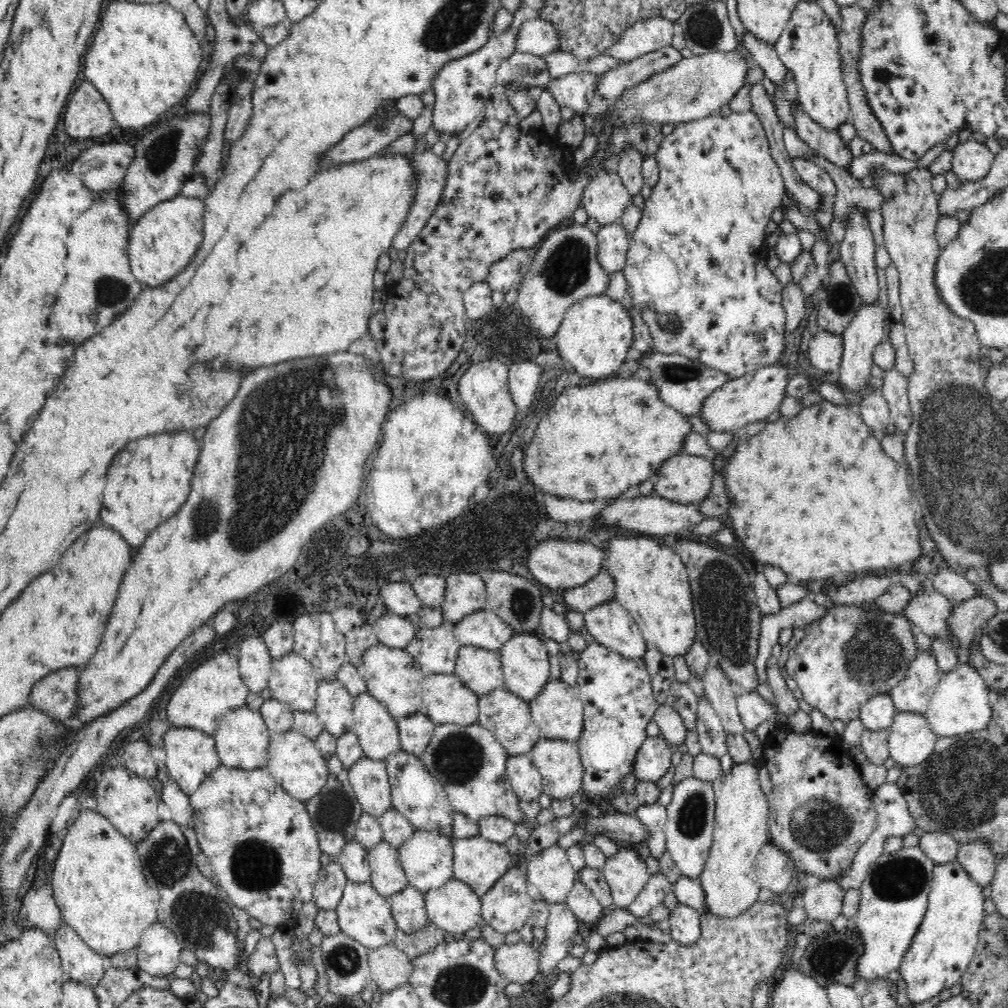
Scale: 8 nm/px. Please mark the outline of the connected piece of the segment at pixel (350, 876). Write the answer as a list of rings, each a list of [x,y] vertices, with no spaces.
[[[348,842],[334,862],[343,869],[347,881],[364,884],[371,881],[371,867],[367,860],[368,850],[358,842]]]

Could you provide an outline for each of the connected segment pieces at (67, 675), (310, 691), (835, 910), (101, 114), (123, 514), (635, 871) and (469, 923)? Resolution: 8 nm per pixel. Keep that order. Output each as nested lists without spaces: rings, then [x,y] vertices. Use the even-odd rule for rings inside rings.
[[[68,666],[48,674],[31,688],[28,703],[44,714],[62,721],[69,728],[82,726],[75,718],[79,672],[80,668]]]
[[[294,651],[272,662],[268,682],[271,698],[286,703],[292,711],[313,710],[318,683],[312,664]]]
[[[824,879],[814,888],[806,887],[799,900],[806,909],[807,918],[832,922],[842,914],[845,892],[836,880]]]
[[[88,80],[80,82],[80,86],[68,96],[64,112],[64,128],[72,139],[98,140],[112,132],[114,120],[110,106]]]
[[[188,432],[146,436],[128,444],[108,468],[108,484],[104,490],[104,508],[100,518],[104,524],[122,535],[128,545],[141,547],[156,526],[174,516],[190,494],[190,480],[198,462],[198,440]]]
[[[620,848],[614,856],[607,858],[601,872],[609,885],[613,908],[620,909],[626,909],[651,878],[638,850],[631,848]]]
[[[456,878],[424,893],[424,904],[429,922],[444,932],[465,933],[483,921],[481,898]]]

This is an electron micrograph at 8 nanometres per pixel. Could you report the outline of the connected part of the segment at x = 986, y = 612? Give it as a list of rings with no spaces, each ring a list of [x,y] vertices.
[[[981,594],[968,600],[954,603],[952,614],[947,620],[947,629],[959,642],[958,664],[967,663],[972,640],[979,638],[985,622],[998,614],[998,606]]]

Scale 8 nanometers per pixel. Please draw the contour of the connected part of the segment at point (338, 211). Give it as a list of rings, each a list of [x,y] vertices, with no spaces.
[[[382,153],[364,160],[352,161],[350,164],[338,164],[328,170],[324,168],[316,174],[316,180],[312,180],[302,192],[292,190],[286,196],[282,196],[276,202],[276,208],[272,210],[272,214],[256,230],[256,234],[240,248],[240,252],[238,252],[240,272],[234,276],[228,296],[220,304],[212,306],[212,312],[210,312],[210,318],[208,318],[208,324],[204,330],[206,332],[204,344],[198,348],[196,360],[204,362],[204,360],[212,360],[212,358],[224,354],[224,356],[228,356],[228,362],[230,362],[230,358],[234,358],[238,368],[258,368],[258,366],[270,366],[270,364],[278,364],[278,362],[292,360],[292,358],[318,357],[348,351],[350,344],[361,339],[368,332],[368,321],[373,313],[372,302],[379,295],[372,283],[374,271],[377,269],[376,264],[378,264],[378,258],[392,248],[392,238],[404,226],[410,204],[414,200],[414,186],[416,186],[416,173],[412,169],[410,155]]]

